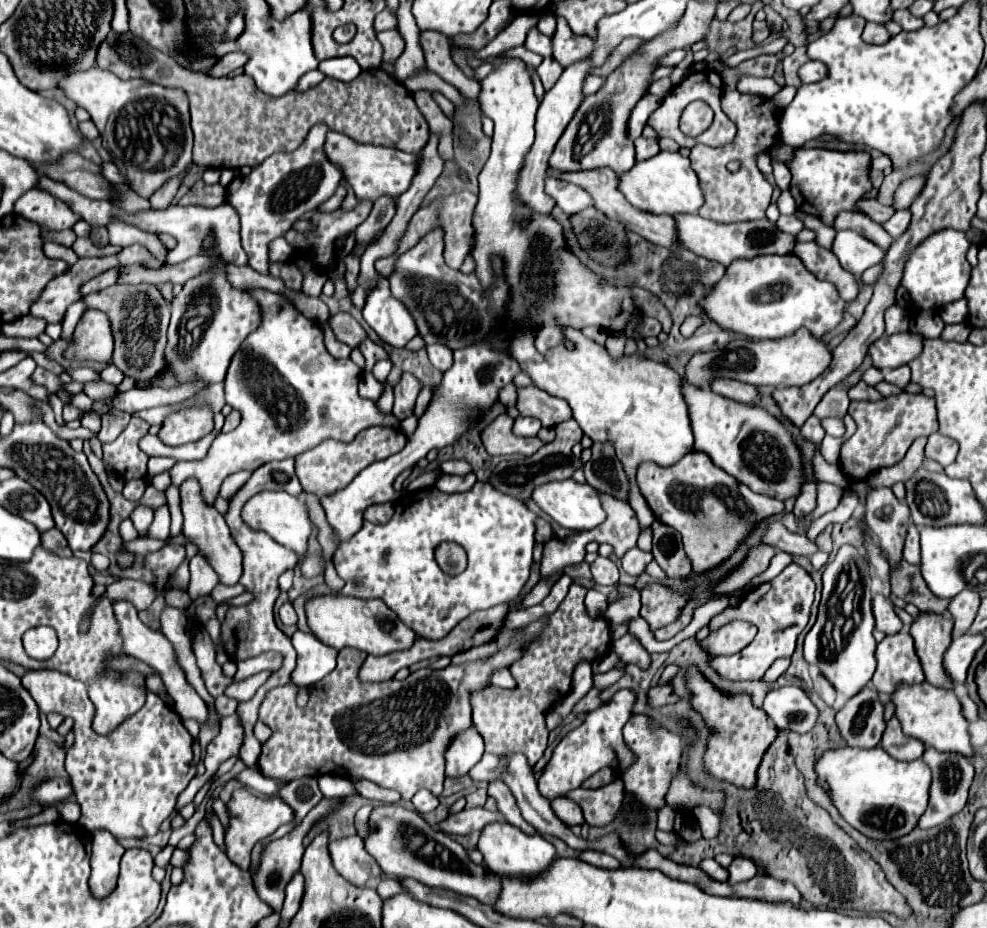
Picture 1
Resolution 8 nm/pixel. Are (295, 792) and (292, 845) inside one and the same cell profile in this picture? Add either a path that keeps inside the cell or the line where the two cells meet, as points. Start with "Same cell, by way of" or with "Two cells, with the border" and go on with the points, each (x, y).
Two cells, with the border (251, 865), (257, 868), (263, 848), (269, 842), (279, 840), (279, 838), (283, 838), (283, 836), (291, 833), (324, 797)

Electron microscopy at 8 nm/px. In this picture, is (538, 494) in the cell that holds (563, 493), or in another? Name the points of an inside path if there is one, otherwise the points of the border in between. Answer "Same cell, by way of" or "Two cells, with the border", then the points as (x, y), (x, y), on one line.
Same cell, by way of (545, 488)

